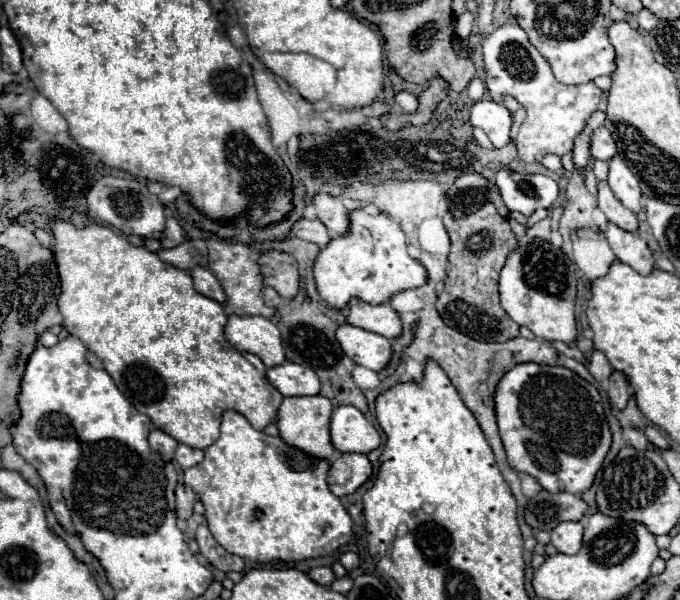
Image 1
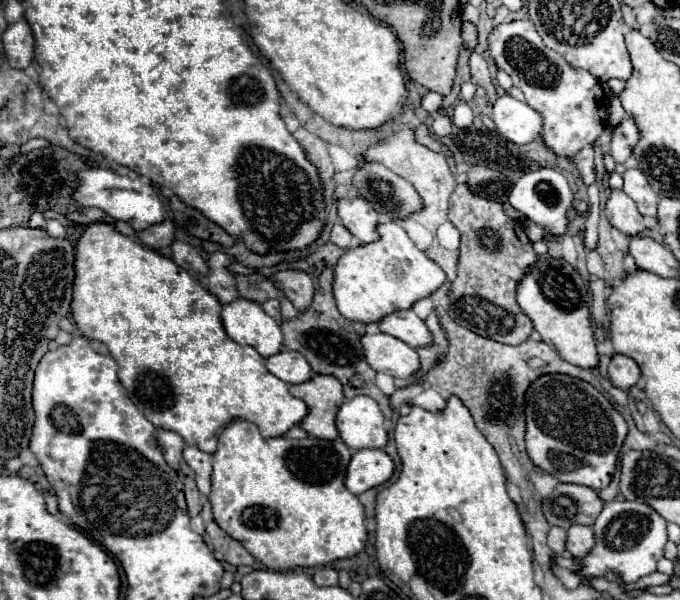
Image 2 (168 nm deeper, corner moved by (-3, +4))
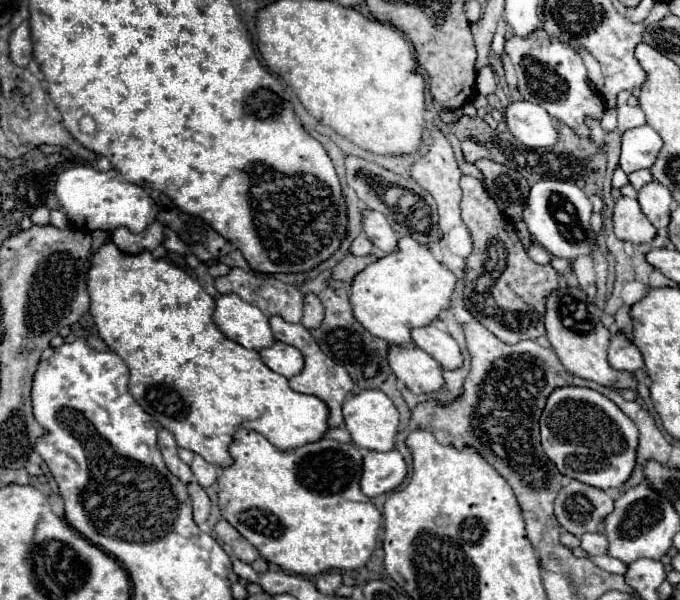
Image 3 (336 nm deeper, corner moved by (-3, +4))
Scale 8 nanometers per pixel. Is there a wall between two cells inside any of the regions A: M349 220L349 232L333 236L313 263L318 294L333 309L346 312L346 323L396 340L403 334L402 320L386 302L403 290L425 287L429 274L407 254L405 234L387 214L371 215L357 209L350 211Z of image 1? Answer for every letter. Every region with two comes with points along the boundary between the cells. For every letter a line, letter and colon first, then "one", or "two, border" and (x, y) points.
A: two, border (385, 304), (373, 305), (353, 298), (349, 302), (346, 312)

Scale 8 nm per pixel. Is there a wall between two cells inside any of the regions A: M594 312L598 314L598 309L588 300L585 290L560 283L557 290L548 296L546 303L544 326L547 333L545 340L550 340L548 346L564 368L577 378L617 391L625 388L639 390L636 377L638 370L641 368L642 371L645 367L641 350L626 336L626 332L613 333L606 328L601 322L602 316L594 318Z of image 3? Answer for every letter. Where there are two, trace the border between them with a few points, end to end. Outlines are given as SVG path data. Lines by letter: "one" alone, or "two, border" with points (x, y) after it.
A: two, border (612, 332), (607, 350), (608, 362), (615, 369), (622, 369), (636, 374)

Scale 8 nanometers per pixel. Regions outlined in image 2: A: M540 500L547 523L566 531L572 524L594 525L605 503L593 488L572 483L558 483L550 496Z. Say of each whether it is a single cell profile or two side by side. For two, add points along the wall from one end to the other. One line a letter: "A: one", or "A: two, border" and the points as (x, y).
A: one

